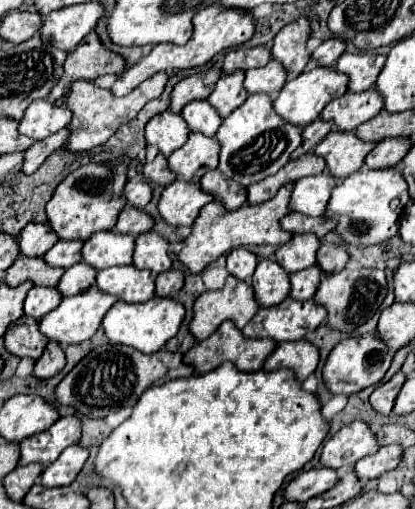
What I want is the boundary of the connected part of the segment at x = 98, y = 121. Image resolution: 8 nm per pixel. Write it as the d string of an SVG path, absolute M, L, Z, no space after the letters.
M158 72L158 74L150 76L150 80L144 80L142 84L138 84L138 88L134 88L124 98L114 98L110 94L110 90L96 88L92 82L86 82L86 80L74 82L70 88L70 94L66 98L66 106L72 110L72 122L68 126L70 136L64 144L64 148L70 152L84 152L84 150L102 146L118 130L118 126L136 118L136 114L144 108L146 102L150 102L152 98L158 98L162 94L166 82L168 82L166 72Z

